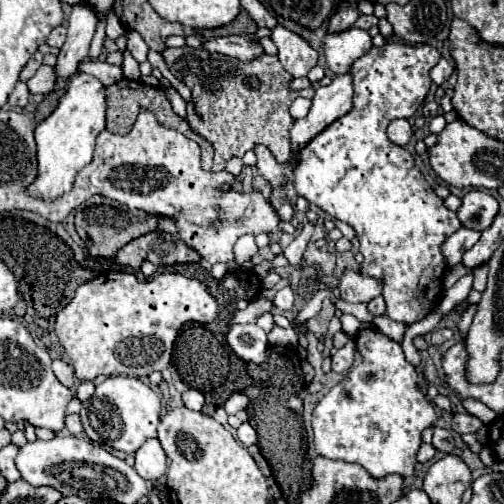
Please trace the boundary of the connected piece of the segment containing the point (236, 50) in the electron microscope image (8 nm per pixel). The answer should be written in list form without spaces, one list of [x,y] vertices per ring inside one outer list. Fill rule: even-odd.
[[[225,36],[225,38],[205,40],[205,50],[221,52],[221,54],[227,54],[227,56],[241,60],[241,62],[255,60],[265,54],[261,44],[255,44],[255,42],[247,40],[245,36]]]

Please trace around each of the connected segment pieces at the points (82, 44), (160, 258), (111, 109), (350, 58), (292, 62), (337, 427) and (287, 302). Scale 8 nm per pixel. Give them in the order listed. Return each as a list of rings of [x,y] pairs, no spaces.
[[[85,4],[73,6],[67,28],[67,40],[57,54],[57,64],[55,64],[57,84],[67,82],[79,70],[79,64],[87,58],[95,26],[97,26],[97,16],[89,6]]]
[[[155,230],[131,240],[117,252],[117,262],[133,270],[139,270],[143,260],[155,266],[167,266],[177,262],[199,262],[201,256],[187,248],[177,236]]]
[[[123,78],[123,80],[119,80],[117,84],[107,86],[105,90],[107,90],[105,98],[107,98],[107,130],[109,130],[109,132],[113,132],[113,134],[129,134],[131,128],[133,128],[133,124],[135,124],[137,114],[139,114],[141,110],[149,110],[151,114],[155,114],[155,118],[157,118],[163,126],[173,128],[173,130],[179,130],[179,132],[185,134],[187,138],[195,140],[195,142],[201,146],[201,166],[203,166],[203,170],[211,170],[211,164],[213,164],[213,146],[211,146],[209,142],[205,142],[201,136],[197,136],[197,134],[189,128],[189,124],[173,112],[171,102],[167,100],[167,94],[165,94],[163,88],[151,88],[151,86],[145,86],[145,84],[141,84],[141,82]]]
[[[349,28],[339,34],[325,36],[325,58],[327,66],[335,74],[347,74],[351,64],[371,48],[371,36],[365,30]]]
[[[283,26],[271,28],[273,44],[277,46],[277,56],[283,64],[283,68],[293,76],[307,76],[307,72],[317,64],[317,52],[297,34],[289,32]]]
[[[375,328],[357,334],[357,350],[363,362],[349,370],[349,374],[333,386],[313,410],[315,450],[337,448],[345,440],[345,456],[325,456],[331,460],[345,460],[361,464],[373,478],[387,474],[411,476],[417,464],[415,454],[421,446],[421,432],[435,422],[435,408],[427,396],[417,388],[417,372],[405,360],[397,342],[389,340]]]
[[[287,286],[287,288],[281,288],[281,290],[275,294],[273,304],[275,304],[279,310],[289,312],[289,310],[293,308],[293,300],[295,300],[295,294],[293,294],[293,290]]]

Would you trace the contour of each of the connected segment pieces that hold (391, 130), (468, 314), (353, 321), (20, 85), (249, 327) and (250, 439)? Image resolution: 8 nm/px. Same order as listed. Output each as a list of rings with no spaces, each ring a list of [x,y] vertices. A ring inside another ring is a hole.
[[[393,120],[387,128],[387,136],[391,142],[399,144],[399,146],[405,146],[411,138],[413,130],[411,130],[411,124],[407,120]]]
[[[471,305],[461,316],[461,320],[457,326],[463,338],[465,338],[468,333],[469,327],[473,321],[473,316],[475,315],[476,311],[477,311],[477,305]]]
[[[341,314],[341,324],[343,324],[343,332],[347,332],[347,336],[355,336],[361,322],[353,314]]]
[[[17,82],[15,90],[9,94],[9,106],[13,108],[25,108],[27,106],[27,98],[29,98],[29,90],[27,90],[27,84],[25,82]]]
[[[233,324],[227,332],[227,342],[243,362],[259,366],[267,358],[267,332],[257,324]]]
[[[243,422],[243,424],[237,428],[237,438],[239,438],[245,446],[257,444],[257,432],[253,430],[253,426],[251,426],[249,422]]]

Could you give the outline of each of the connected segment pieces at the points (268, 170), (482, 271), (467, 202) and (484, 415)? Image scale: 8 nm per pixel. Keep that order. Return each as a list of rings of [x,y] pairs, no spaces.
[[[257,146],[255,150],[255,156],[257,156],[257,170],[259,174],[271,182],[273,188],[283,188],[285,186],[285,176],[283,176],[283,170],[281,166],[277,164],[275,156],[271,154],[271,150],[267,146]]]
[[[479,266],[475,268],[475,280],[473,280],[473,290],[479,290],[483,292],[485,290],[485,284],[487,284],[487,266]]]
[[[471,190],[461,198],[457,218],[465,228],[485,230],[499,212],[499,202],[485,190]]]
[[[463,400],[461,402],[463,404],[463,408],[469,412],[469,414],[473,414],[473,416],[477,416],[483,424],[491,424],[491,422],[495,422],[495,418],[497,418],[497,414],[491,410],[491,408],[487,408],[485,404],[481,404],[481,402],[477,402],[477,400]]]

